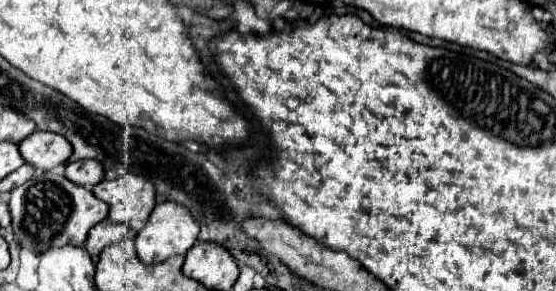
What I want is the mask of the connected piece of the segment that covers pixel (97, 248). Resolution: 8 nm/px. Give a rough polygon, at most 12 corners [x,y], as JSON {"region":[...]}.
{"region":[[102,221],[90,229],[86,251],[100,255],[130,235],[124,223]]}

